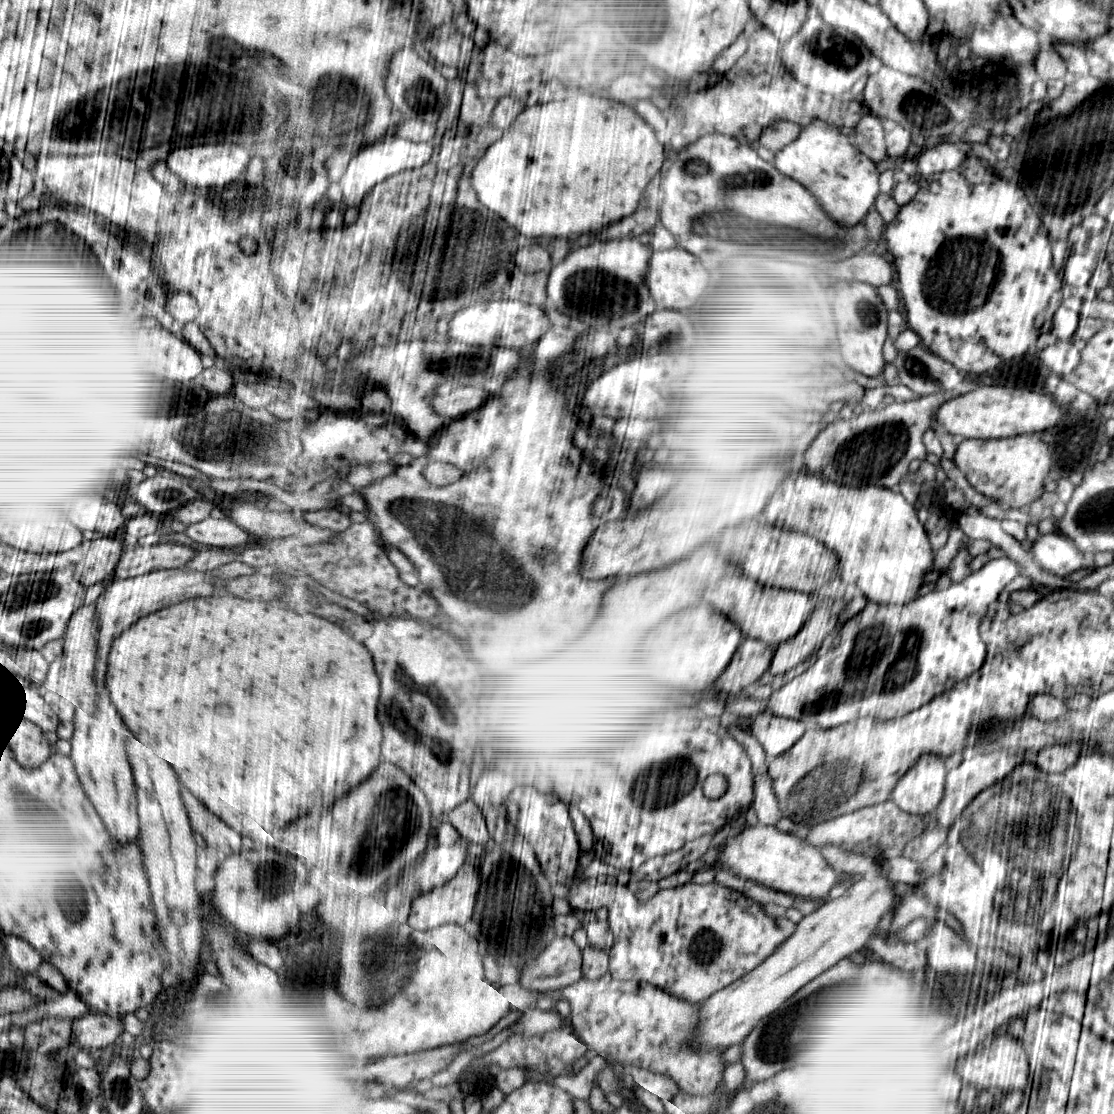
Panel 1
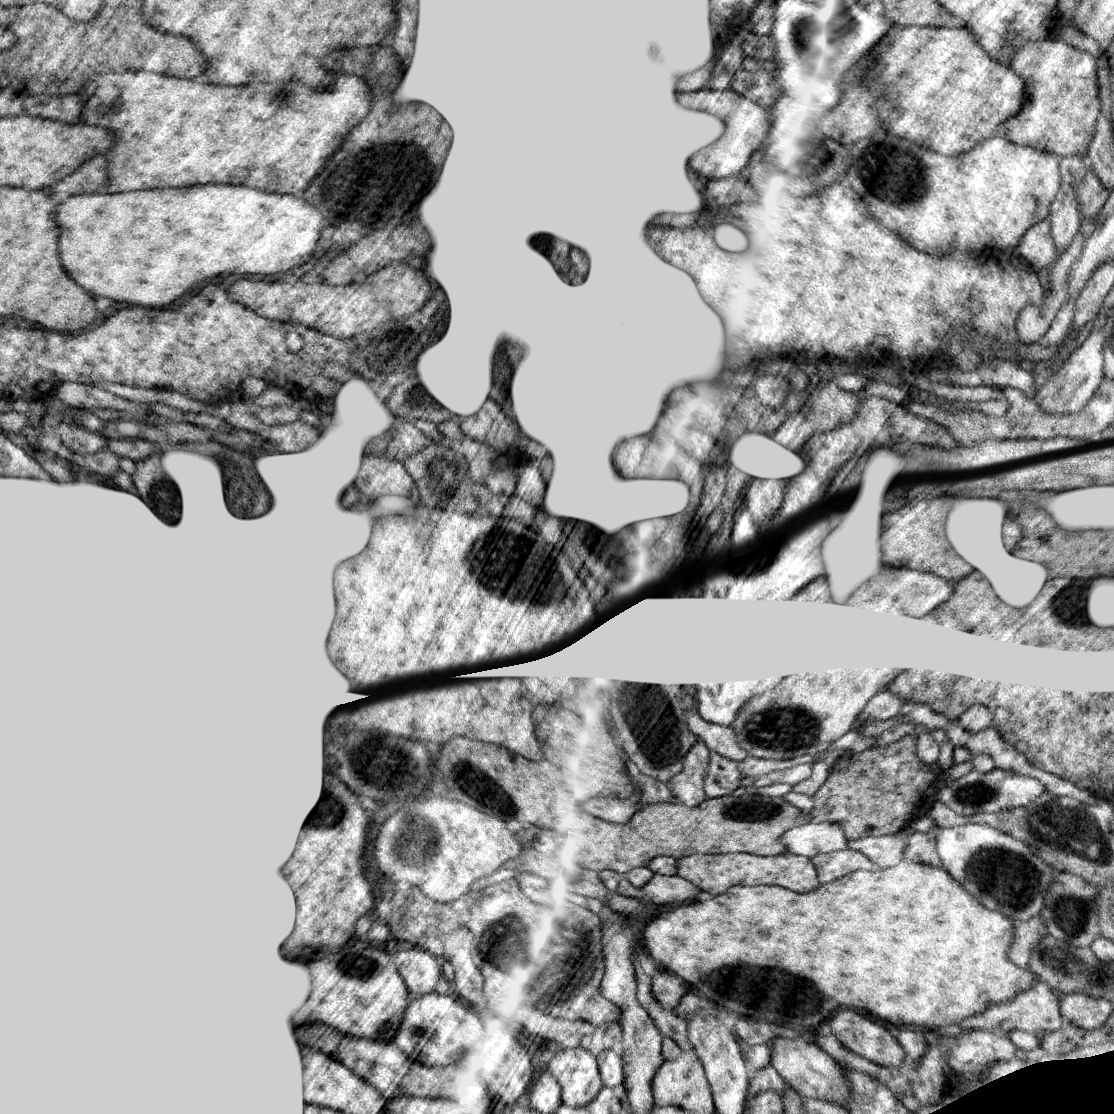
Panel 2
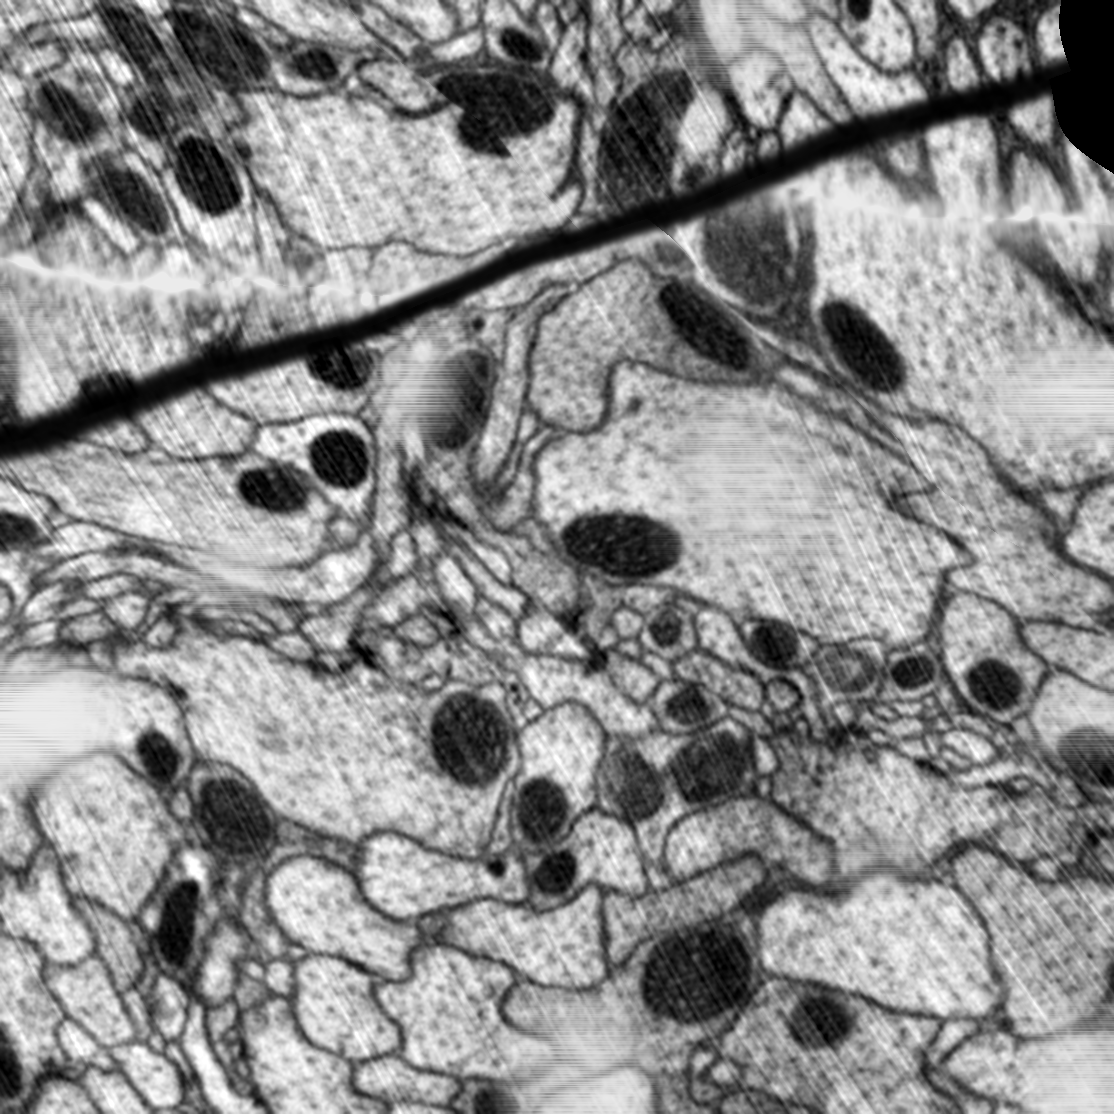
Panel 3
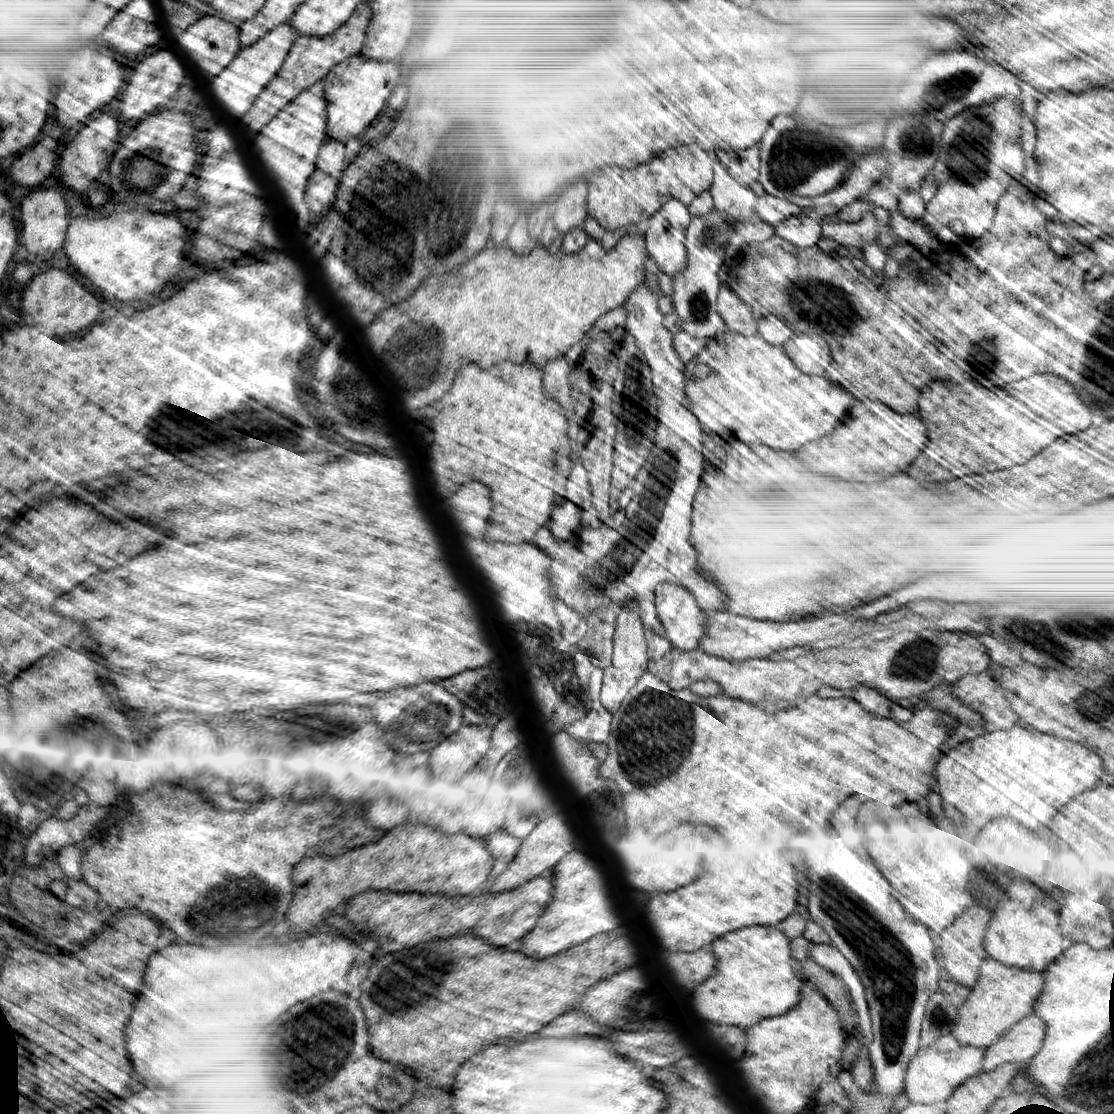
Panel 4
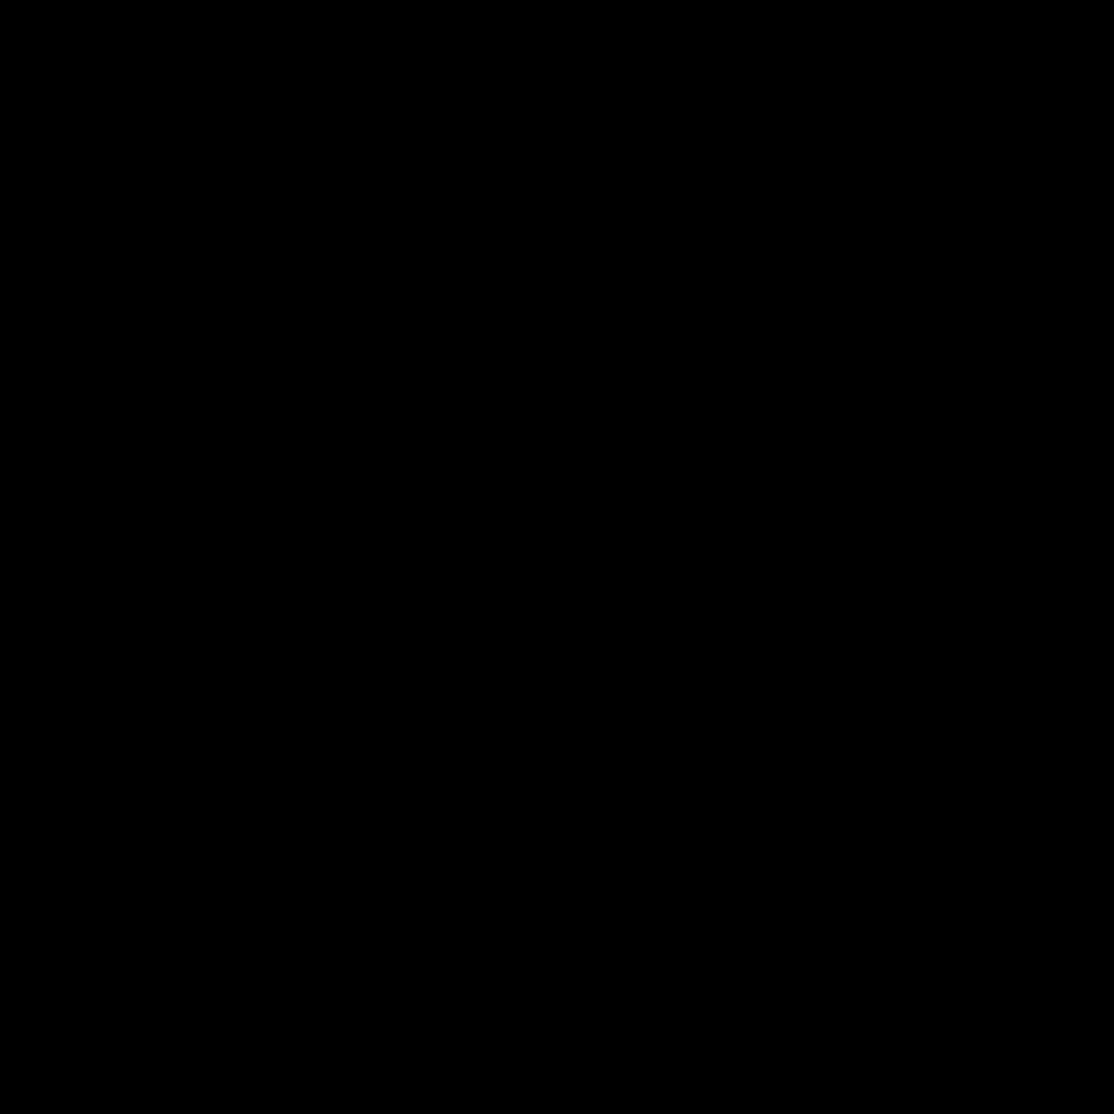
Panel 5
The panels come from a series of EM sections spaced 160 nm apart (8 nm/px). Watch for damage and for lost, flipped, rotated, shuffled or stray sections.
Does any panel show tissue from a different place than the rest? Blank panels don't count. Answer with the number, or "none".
1

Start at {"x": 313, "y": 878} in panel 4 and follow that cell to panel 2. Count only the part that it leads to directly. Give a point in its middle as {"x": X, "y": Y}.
{"x": 394, "y": 291}

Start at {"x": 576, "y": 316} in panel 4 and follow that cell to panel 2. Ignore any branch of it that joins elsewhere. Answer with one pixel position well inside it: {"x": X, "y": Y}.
{"x": 671, "y": 830}

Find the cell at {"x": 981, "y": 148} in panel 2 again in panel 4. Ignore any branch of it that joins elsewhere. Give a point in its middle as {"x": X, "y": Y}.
{"x": 1015, "y": 772}

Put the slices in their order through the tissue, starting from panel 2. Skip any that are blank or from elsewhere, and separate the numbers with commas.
2, 3, 4

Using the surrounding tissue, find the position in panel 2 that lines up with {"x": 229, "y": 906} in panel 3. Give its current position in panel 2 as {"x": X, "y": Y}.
{"x": 760, "y": 99}

